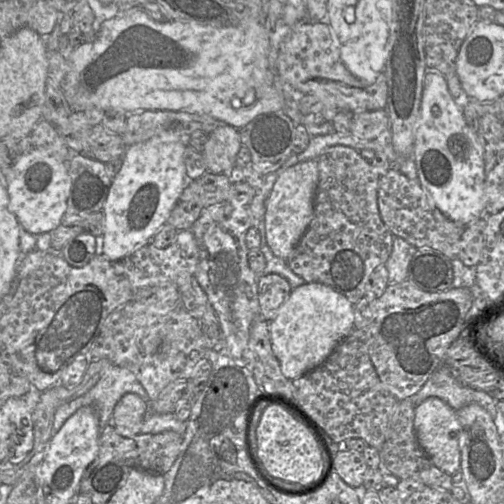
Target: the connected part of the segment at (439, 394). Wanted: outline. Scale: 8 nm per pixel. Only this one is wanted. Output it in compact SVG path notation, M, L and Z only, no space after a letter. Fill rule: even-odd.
M445 364L440 366L420 391L409 399L416 407L430 397L443 400L455 411L471 403L476 403L484 408L492 418L495 418L497 414L498 401L495 398L488 392L461 384Z

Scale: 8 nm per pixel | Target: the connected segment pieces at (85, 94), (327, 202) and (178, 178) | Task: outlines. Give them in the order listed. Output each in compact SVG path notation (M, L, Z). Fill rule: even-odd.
M132 8L127 11L119 11L116 16L104 21L95 41L83 43L73 50L67 59L68 71L63 82L63 92L74 112L85 112L88 109L100 109L104 112L120 111L125 114L142 113L144 111L184 111L206 114L236 129L241 129L259 115L284 111L283 83L278 78L276 68L272 69L268 63L269 46L266 31L257 20L248 20L244 24L235 27L212 27L173 19L166 22L157 22L143 8ZM249 89L255 90L256 101L247 106L244 104L244 97Z
M344 145L327 148L317 159L319 180L314 199L312 221L286 259L290 269L306 283L318 282L344 295L353 305L364 297L365 286L371 273L388 260L394 235L379 214L377 194L378 176L359 151Z
M159 137L127 146L122 157L122 167L113 178L104 213L104 256L117 262L133 254L152 241L160 228L168 223L171 211L184 188L188 185L184 153L187 141L165 142Z

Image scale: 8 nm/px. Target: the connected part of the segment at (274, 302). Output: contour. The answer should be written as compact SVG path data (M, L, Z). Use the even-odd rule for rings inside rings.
M278 274L260 275L258 277L260 316L269 323L291 291L292 289L284 277Z

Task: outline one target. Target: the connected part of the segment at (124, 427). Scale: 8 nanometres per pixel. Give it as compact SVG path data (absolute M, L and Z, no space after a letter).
M126 393L117 402L107 425L113 425L117 433L124 437L133 437L140 434L149 411L147 401L135 393Z

